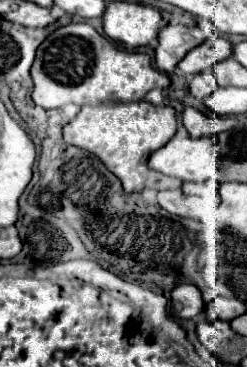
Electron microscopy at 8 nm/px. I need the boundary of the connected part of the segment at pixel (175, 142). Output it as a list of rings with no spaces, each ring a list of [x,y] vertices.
[[[172,138],[150,156],[148,168],[180,180],[202,180],[200,168],[216,160],[216,152],[210,138]]]

